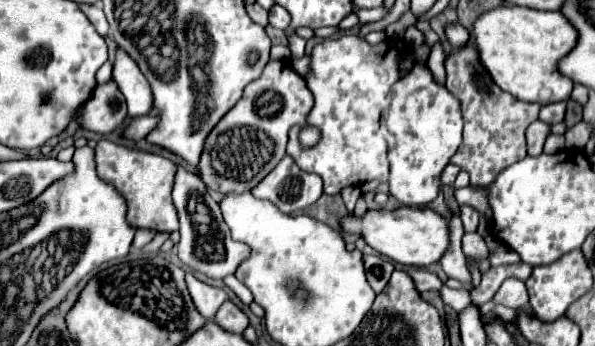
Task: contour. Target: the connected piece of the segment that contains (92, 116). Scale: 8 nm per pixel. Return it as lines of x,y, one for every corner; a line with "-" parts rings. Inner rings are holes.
106,82
102,86
96,86
90,100
84,104
84,110
80,114
80,124
86,130
108,134
122,126
126,120
126,102
120,94
116,82

